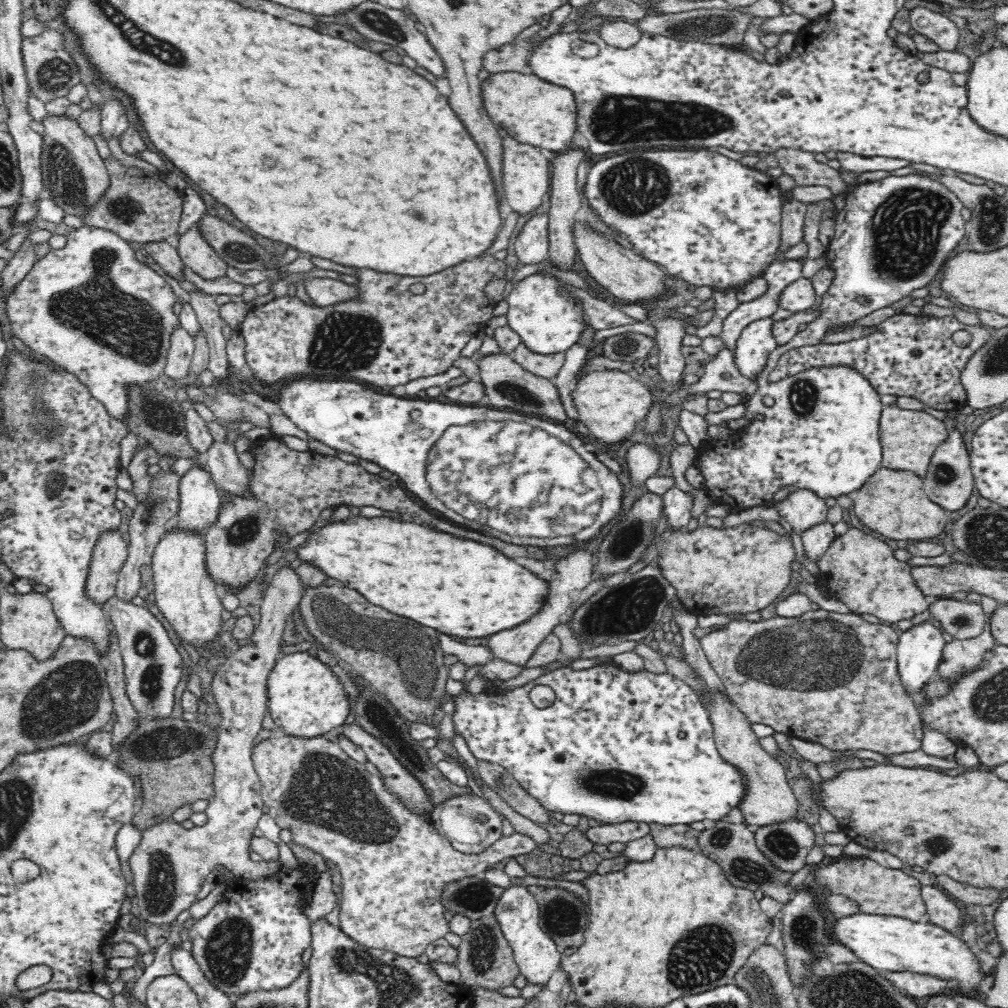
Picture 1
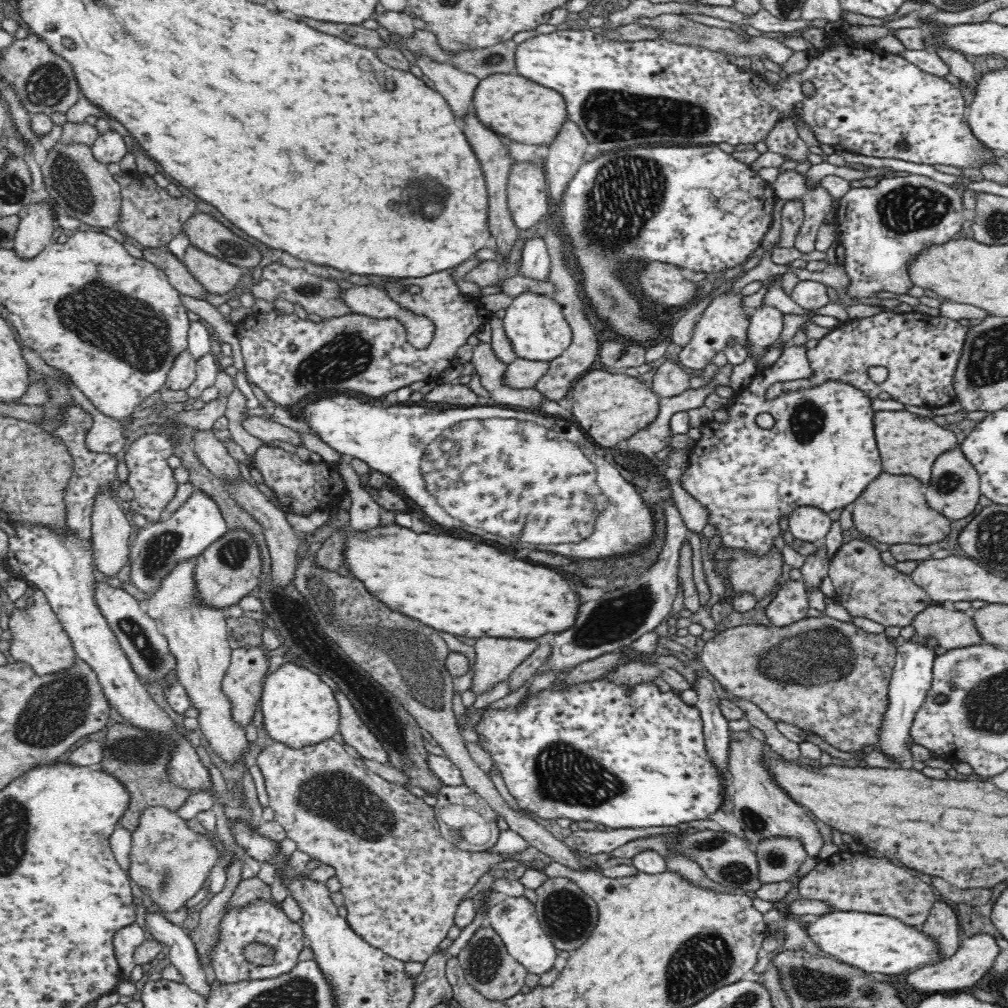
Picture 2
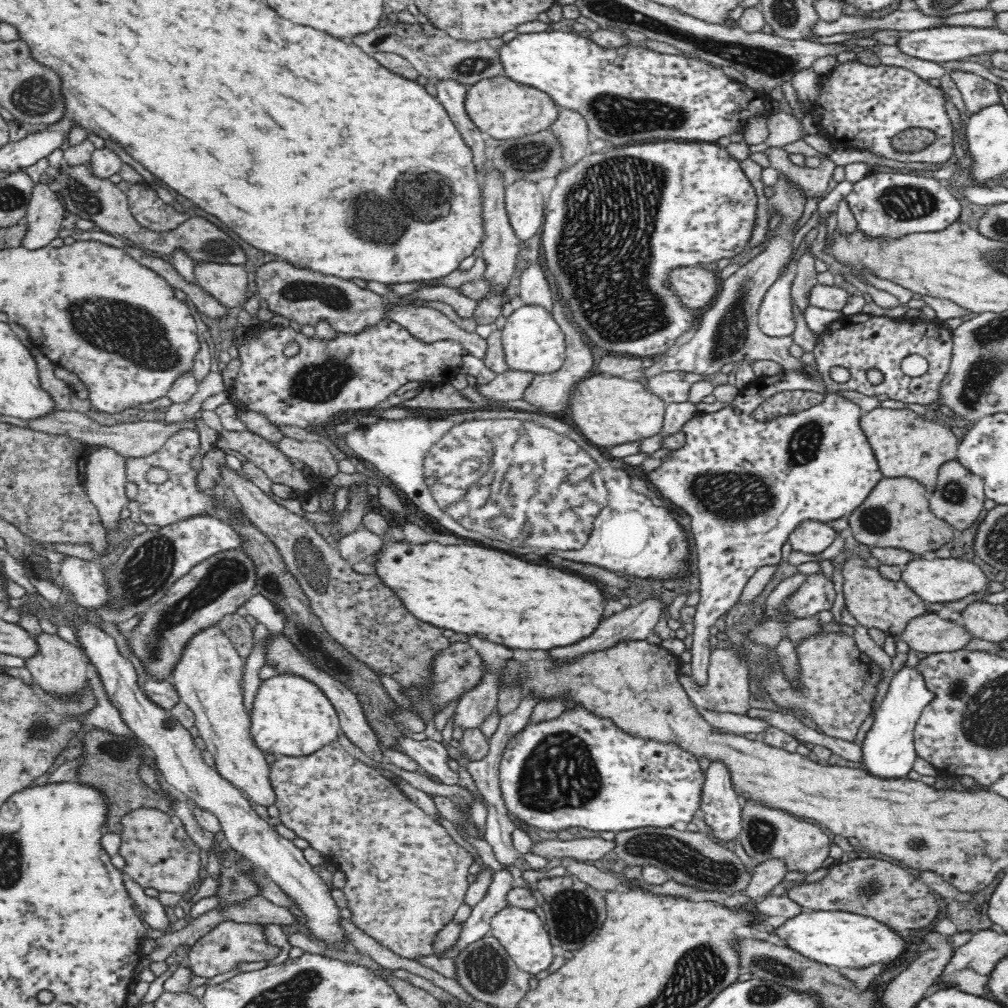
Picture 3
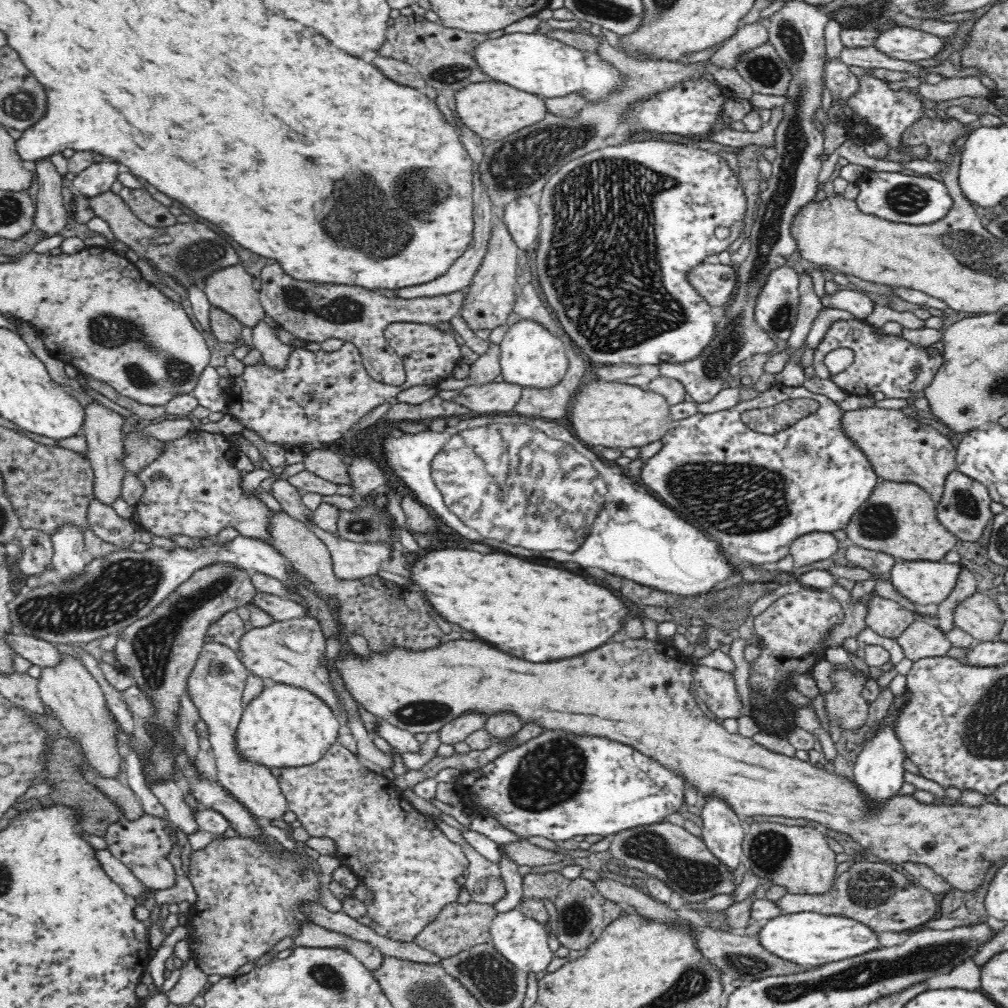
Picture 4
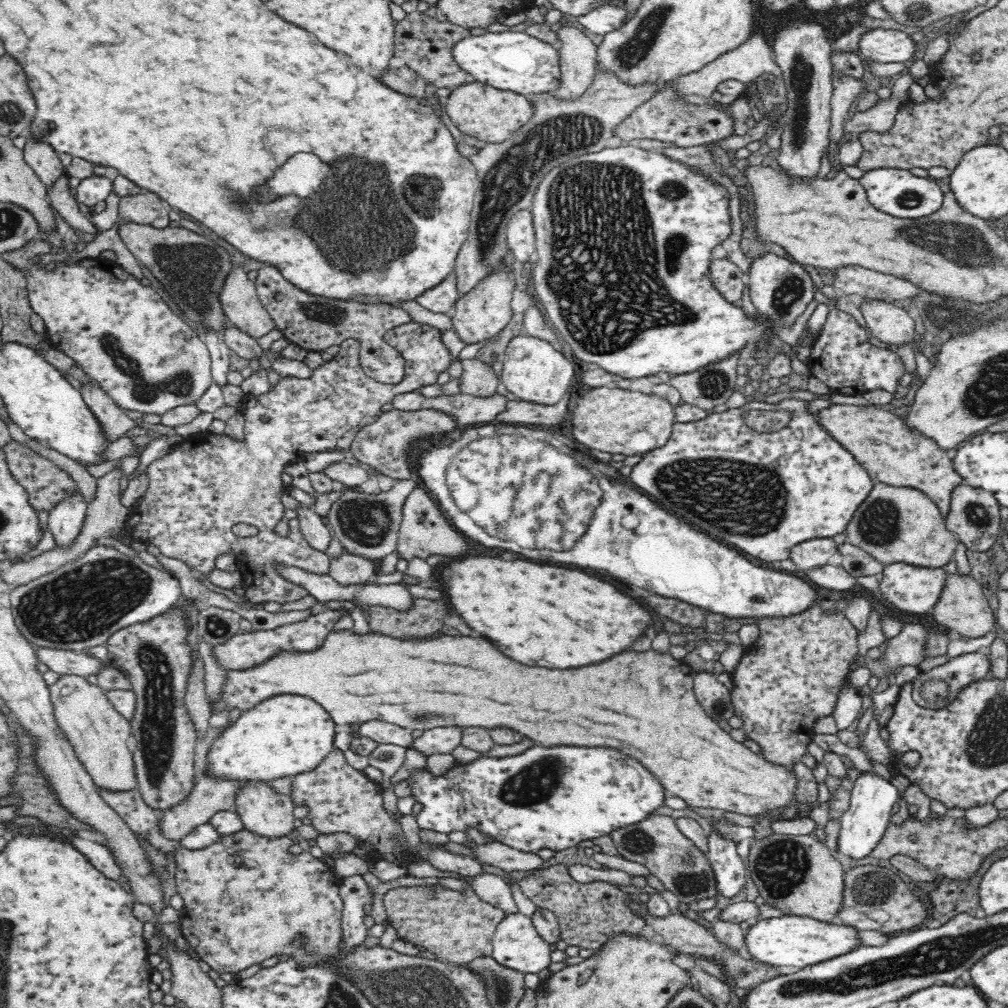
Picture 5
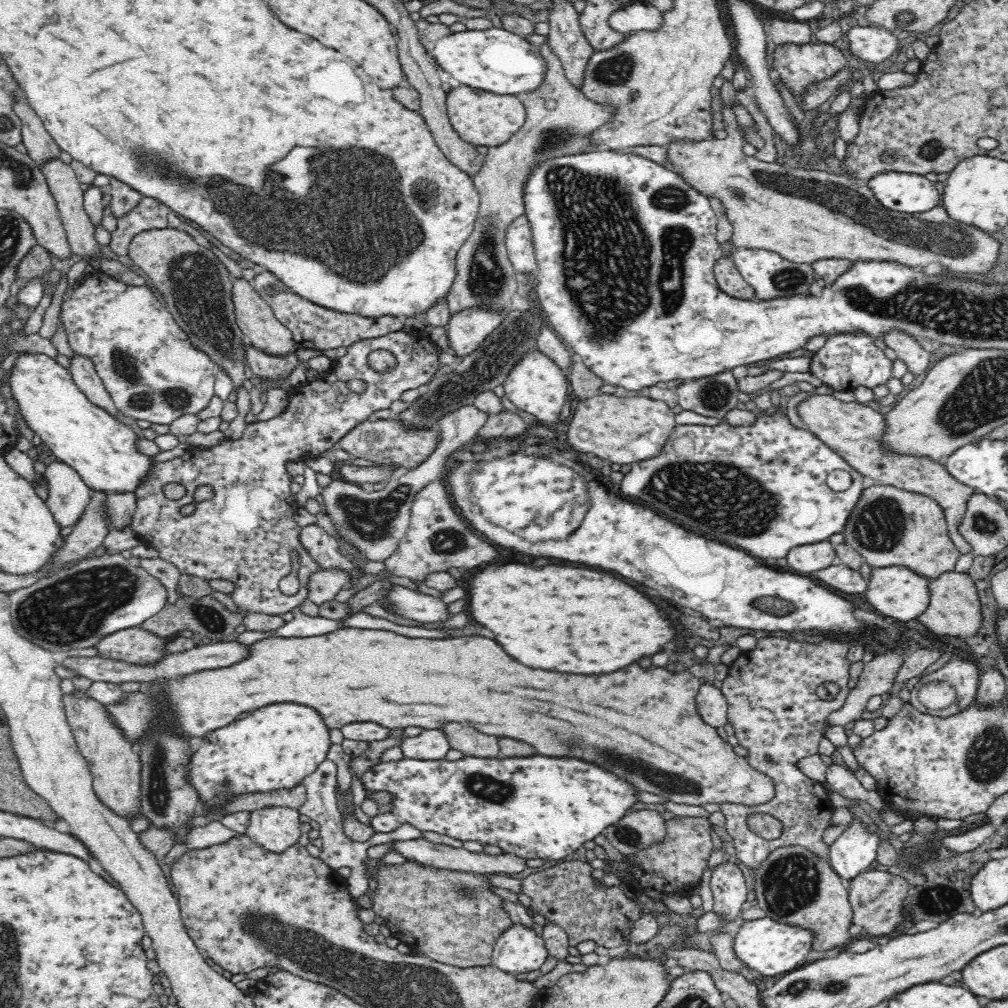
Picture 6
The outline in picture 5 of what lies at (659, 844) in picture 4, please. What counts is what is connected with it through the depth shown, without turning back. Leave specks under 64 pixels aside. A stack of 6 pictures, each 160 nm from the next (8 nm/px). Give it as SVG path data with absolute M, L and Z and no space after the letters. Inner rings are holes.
M652 815L636 824L623 826L609 836L620 856L645 866L667 891L675 894L680 903L695 906L700 900L716 897L719 893L716 875L707 855L678 829L672 817Z

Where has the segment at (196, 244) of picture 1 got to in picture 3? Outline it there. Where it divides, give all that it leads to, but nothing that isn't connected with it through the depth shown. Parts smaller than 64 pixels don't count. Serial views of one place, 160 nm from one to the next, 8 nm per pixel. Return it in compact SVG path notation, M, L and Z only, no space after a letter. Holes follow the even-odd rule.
M194 260L193 271L197 284L225 307L234 308L246 300L248 278L242 265Z

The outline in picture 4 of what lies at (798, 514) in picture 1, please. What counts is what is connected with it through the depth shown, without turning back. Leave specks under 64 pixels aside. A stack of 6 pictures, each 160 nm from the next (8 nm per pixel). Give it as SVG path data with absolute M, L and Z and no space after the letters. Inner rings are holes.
M812 530L792 541L789 553L793 556L795 567L806 566L830 558L838 550L840 542L831 532Z

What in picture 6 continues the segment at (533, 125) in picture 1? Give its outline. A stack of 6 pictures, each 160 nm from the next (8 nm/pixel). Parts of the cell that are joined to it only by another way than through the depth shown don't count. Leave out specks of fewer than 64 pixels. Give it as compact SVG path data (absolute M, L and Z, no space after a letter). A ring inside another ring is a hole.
M454 84L447 93L447 115L454 130L474 147L498 147L509 141L524 124L526 111L517 95L496 94L462 84Z

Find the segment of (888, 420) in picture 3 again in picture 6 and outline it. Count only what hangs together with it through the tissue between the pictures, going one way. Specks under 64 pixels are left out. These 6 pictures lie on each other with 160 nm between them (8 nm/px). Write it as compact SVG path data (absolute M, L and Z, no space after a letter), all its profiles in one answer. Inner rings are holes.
M814 395L808 397L798 406L798 414L812 431L835 450L854 470L884 485L895 486L902 490L923 494L933 498L941 507L947 522L948 532L960 554L973 552L968 541L958 531L960 520L966 510L969 494L976 490L957 481L948 472L942 461L932 460L928 456L898 454L891 452L883 444L883 436L888 428L885 415L872 409L868 404L858 401L841 402L832 395Z

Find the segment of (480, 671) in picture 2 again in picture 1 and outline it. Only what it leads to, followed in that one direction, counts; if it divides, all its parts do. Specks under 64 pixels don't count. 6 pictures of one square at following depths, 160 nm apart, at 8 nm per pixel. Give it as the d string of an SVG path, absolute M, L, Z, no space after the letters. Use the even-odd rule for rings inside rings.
M576 548L557 559L554 562L556 576L554 576L554 578L551 577L548 582L546 582L548 583L548 594L546 594L546 598L542 600L542 608L540 608L536 614L532 614L522 625L491 635L487 646L490 648L490 651L492 651L492 655L516 666L526 667L526 664L537 650L538 645L540 645L546 639L546 636L552 633L553 628L561 622L560 616L566 611L570 611L569 607L572 603L570 592L582 590L592 582L592 566L594 566L593 553L586 548Z

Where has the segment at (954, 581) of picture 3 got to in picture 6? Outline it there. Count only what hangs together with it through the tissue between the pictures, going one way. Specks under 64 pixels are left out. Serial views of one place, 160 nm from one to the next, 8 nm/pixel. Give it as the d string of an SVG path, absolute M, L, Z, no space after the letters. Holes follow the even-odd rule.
M907 566L874 567L865 594L868 602L881 616L892 621L898 620L897 623L902 624L902 620L912 621L927 609L931 599L931 580L932 578L926 578Z

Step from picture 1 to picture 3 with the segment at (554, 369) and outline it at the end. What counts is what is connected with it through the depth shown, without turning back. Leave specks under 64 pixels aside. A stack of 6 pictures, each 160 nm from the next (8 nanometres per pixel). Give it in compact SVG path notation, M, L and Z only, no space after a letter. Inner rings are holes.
M508 369L506 372L497 374L496 378L488 384L484 386L476 384L475 387L490 400L498 400L498 402L520 400L535 376L536 374L530 371Z

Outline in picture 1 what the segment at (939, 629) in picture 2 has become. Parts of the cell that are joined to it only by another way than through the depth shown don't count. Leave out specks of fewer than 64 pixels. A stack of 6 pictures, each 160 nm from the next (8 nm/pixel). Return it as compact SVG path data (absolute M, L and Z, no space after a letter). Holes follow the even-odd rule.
M940 597L931 600L931 617L956 639L970 639L983 632L986 616L977 602Z

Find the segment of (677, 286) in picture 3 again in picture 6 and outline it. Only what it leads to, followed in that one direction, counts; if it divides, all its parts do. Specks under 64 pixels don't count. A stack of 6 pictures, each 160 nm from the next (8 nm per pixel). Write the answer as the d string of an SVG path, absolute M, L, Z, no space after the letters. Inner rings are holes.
M720 256L715 262L714 275L722 292L744 300L754 298L752 286L744 281L732 257Z

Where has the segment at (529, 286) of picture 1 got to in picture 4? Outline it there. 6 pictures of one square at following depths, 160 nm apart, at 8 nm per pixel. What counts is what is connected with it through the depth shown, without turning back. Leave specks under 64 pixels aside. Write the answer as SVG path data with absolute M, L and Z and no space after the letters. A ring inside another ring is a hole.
M523 318L509 326L499 343L501 373L506 382L522 387L554 386L568 370L564 341L531 318Z

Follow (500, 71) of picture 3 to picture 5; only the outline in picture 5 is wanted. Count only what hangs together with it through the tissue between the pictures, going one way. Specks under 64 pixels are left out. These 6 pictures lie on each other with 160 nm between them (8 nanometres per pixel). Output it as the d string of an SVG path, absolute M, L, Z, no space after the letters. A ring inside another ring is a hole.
M414 11L395 25L394 56L404 60L406 66L423 76L427 83L438 88L450 88L472 82L472 78L453 57L453 46L460 40L469 37L470 29L462 28L450 21L439 22L425 13Z

